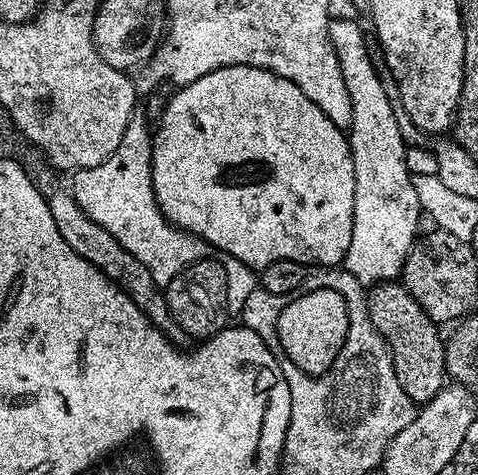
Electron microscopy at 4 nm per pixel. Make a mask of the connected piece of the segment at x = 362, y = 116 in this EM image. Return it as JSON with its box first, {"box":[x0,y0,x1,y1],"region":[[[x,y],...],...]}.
{"box":[328,16,424,288],"region":[[[334,16],[330,19],[328,36],[332,40],[336,60],[340,60],[339,71],[344,72],[344,88],[348,88],[348,100],[352,100],[352,124],[348,128],[348,137],[356,172],[356,204],[352,208],[352,240],[348,243],[344,268],[363,287],[373,288],[380,282],[393,282],[401,275],[408,252],[420,234],[418,221],[423,221],[424,215],[416,196],[411,171],[406,171],[408,143],[402,138],[399,118],[392,108],[388,92],[384,92],[384,84],[380,84],[376,68],[372,68],[371,47],[366,46],[361,28],[350,18]]]}

